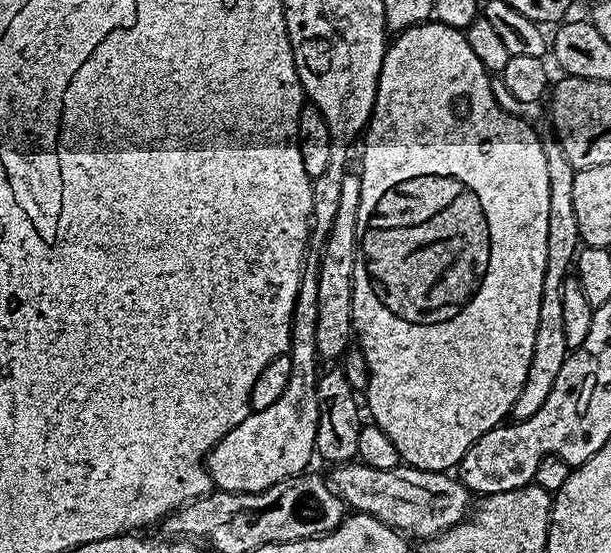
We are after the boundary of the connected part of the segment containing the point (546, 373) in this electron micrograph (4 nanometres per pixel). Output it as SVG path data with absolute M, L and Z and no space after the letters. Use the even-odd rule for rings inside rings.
M542 138L541 144L543 157L547 157L547 181L551 185L551 213L547 213L547 265L543 281L543 297L539 305L539 325L535 329L535 349L531 353L527 381L523 381L523 389L519 389L519 397L511 412L512 418L517 421L539 413L543 401L547 401L547 397L551 394L555 377L559 377L559 369L563 369L563 361L570 353L567 336L563 333L561 290L565 280L570 278L571 268L582 246L579 220L575 218L575 197L571 197L571 192L575 189L577 171L571 165L571 161L567 161L556 138Z

